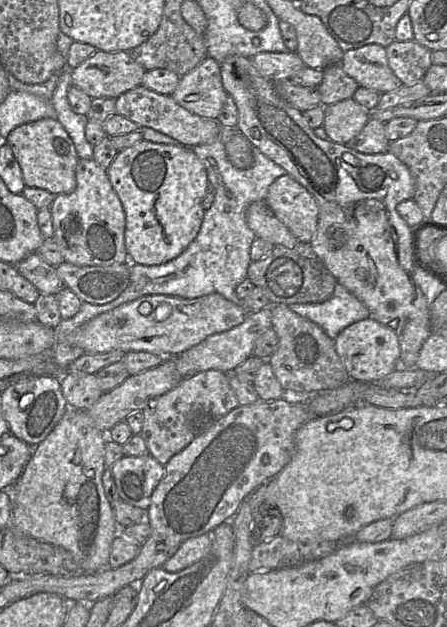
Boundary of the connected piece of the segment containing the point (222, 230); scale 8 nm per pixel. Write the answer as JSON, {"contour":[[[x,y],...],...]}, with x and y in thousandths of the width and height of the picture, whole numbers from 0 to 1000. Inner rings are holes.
{"contour":[[[494,203],[488,220],[472,230],[427,236],[454,260],[468,289],[477,300],[481,317],[474,329],[459,337],[454,354],[438,380],[423,392],[387,415],[360,421],[324,424],[291,421],[291,451],[284,459],[253,480],[217,486],[183,482],[179,494],[161,507],[136,510],[121,523],[128,536],[139,541],[170,523],[210,506],[295,482],[324,470],[374,470],[412,477],[434,477],[488,467],[503,477],[544,486],[544,478],[528,469],[530,456],[548,447],[562,411],[562,392],[573,381],[568,370],[550,354],[550,335],[573,321],[593,321],[604,295],[642,274],[593,249],[577,236],[566,236],[568,260],[550,271],[523,266],[510,255],[503,230],[532,211],[530,203]]]}

